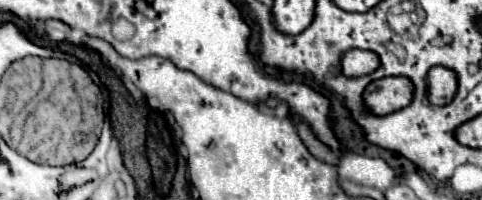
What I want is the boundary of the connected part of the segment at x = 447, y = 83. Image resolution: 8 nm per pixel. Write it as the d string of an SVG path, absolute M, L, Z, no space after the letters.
M433 67L429 71L429 101L433 105L449 105L457 93L459 79L453 69Z

